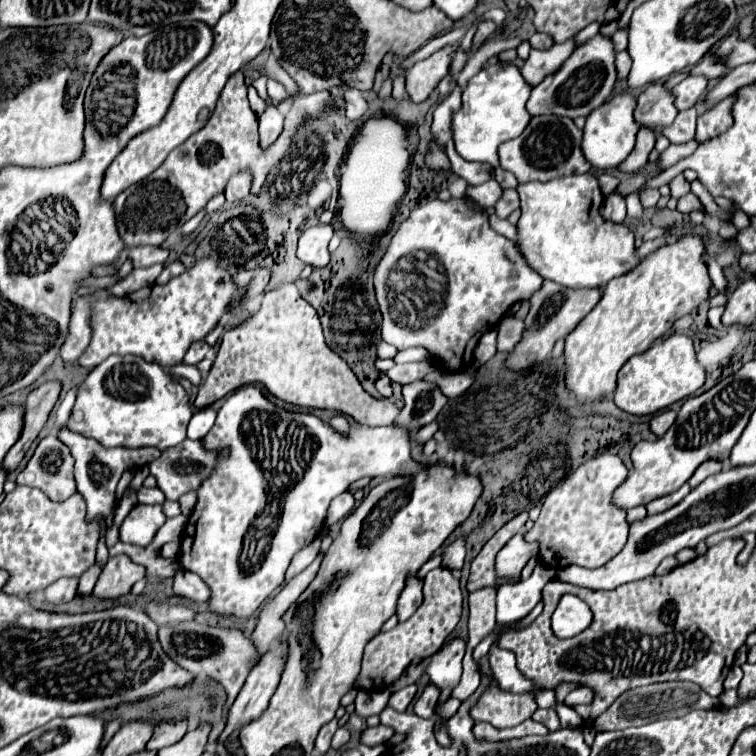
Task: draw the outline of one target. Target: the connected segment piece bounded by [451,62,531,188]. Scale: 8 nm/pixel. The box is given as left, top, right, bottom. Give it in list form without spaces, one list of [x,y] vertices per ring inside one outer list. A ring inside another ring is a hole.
[[[499,62],[493,66],[485,66],[479,74],[475,74],[469,80],[467,88],[463,90],[463,104],[451,116],[451,132],[457,154],[469,162],[491,164],[495,170],[495,180],[503,188],[515,188],[519,182],[507,170],[501,170],[497,148],[499,144],[521,136],[523,130],[527,128],[531,120],[529,112],[525,110],[529,94],[531,94],[531,86],[523,80],[519,68],[515,64]]]

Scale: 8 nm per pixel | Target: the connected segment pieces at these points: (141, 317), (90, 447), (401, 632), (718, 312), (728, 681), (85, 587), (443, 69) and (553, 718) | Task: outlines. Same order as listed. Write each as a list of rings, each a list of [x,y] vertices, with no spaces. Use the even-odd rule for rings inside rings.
[[[213,258],[197,260],[181,276],[167,284],[153,284],[125,296],[109,296],[91,302],[91,342],[77,364],[95,368],[113,354],[133,354],[157,362],[165,370],[179,364],[193,342],[203,340],[229,314],[233,302],[241,302],[247,288],[239,288],[231,274]]]
[[[67,428],[59,430],[59,440],[71,450],[71,456],[75,458],[75,482],[77,482],[77,492],[83,496],[85,504],[87,504],[87,520],[99,520],[99,542],[97,542],[97,560],[101,564],[107,562],[109,554],[107,554],[107,546],[105,546],[105,530],[107,530],[107,516],[113,510],[115,504],[115,488],[117,482],[121,478],[121,474],[127,468],[141,468],[145,464],[149,464],[151,460],[157,460],[161,456],[161,450],[157,448],[137,448],[137,450],[129,450],[129,448],[103,448],[101,444],[97,444],[91,438],[83,438],[81,434],[75,434]]]
[[[443,566],[431,570],[423,580],[423,604],[417,608],[417,612],[407,622],[397,624],[393,630],[375,636],[367,644],[357,680],[359,688],[383,690],[403,674],[403,670],[411,664],[413,658],[425,658],[437,652],[461,618],[461,602],[463,598],[461,598],[459,580],[453,578],[451,572]]]
[[[709,308],[709,326],[715,328],[715,330],[731,330],[733,326],[723,326],[721,324],[721,316],[723,316],[723,308]]]
[[[734,665],[724,680],[724,688],[736,689],[739,686],[742,677],[743,672],[741,670],[741,667],[738,665]]]
[[[93,562],[91,568],[87,568],[87,572],[83,572],[81,580],[79,580],[79,594],[91,594],[93,592],[93,586],[97,582],[101,574],[101,564],[99,562]]]
[[[449,44],[429,58],[415,62],[411,70],[407,70],[407,94],[413,102],[423,102],[441,78],[449,74],[451,54],[459,48],[459,44]]]
[[[539,708],[539,710],[533,714],[533,720],[545,724],[551,732],[560,729],[559,718],[554,709]]]

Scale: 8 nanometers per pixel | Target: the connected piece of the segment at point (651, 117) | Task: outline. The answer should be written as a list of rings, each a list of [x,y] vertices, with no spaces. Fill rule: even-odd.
[[[663,82],[649,84],[637,98],[635,122],[653,130],[661,130],[663,126],[671,124],[677,116],[677,108],[673,102],[675,96],[671,88],[667,88]]]

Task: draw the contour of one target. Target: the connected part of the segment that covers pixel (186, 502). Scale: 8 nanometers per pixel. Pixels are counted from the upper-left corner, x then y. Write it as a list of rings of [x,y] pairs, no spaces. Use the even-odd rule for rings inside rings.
[[[189,491],[188,493],[182,495],[179,499],[181,512],[184,515],[190,516],[196,502],[197,502],[196,492]]]

